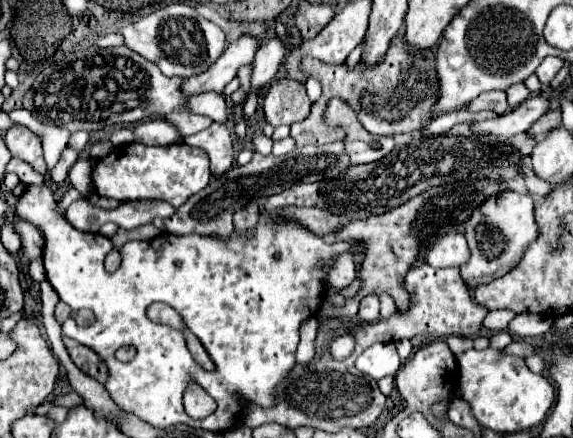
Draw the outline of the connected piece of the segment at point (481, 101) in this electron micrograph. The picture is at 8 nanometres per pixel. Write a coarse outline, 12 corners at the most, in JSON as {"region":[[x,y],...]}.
{"region":[[487,91],[473,99],[469,113],[495,111],[503,115],[509,105],[503,91]]}

